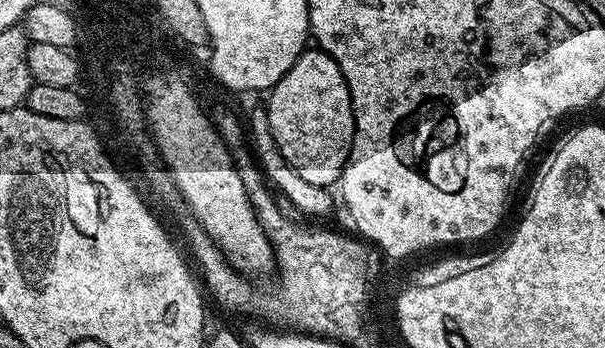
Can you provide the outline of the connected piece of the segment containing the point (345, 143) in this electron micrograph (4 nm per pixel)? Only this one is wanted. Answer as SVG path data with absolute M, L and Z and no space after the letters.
M320 48L302 50L268 95L267 113L270 132L291 169L310 184L332 187L345 170L353 144L353 101L332 56Z

